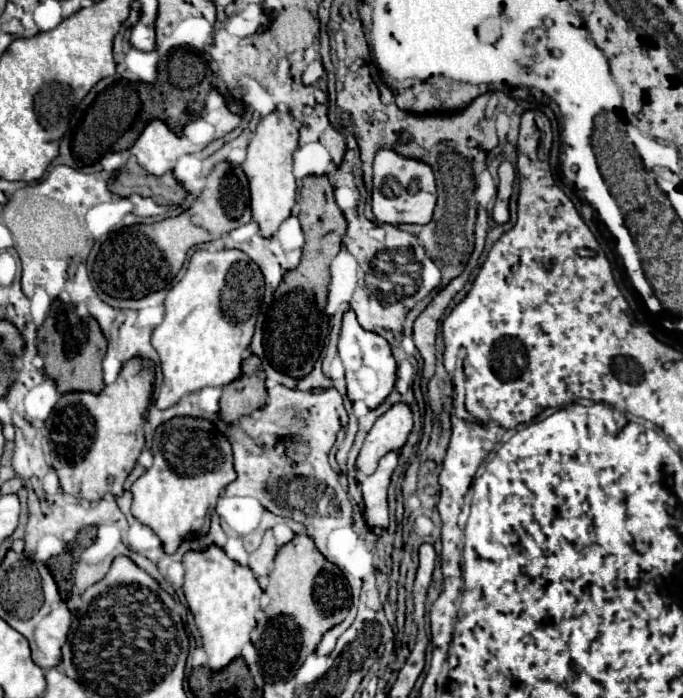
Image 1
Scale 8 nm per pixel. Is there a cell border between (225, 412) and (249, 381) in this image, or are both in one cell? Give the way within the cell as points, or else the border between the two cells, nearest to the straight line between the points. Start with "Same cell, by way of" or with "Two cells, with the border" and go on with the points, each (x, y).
Same cell, by way of (245, 397)

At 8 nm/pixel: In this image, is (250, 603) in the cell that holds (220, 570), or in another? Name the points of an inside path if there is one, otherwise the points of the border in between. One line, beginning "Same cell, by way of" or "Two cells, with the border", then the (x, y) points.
Same cell, by way of (235, 598)

